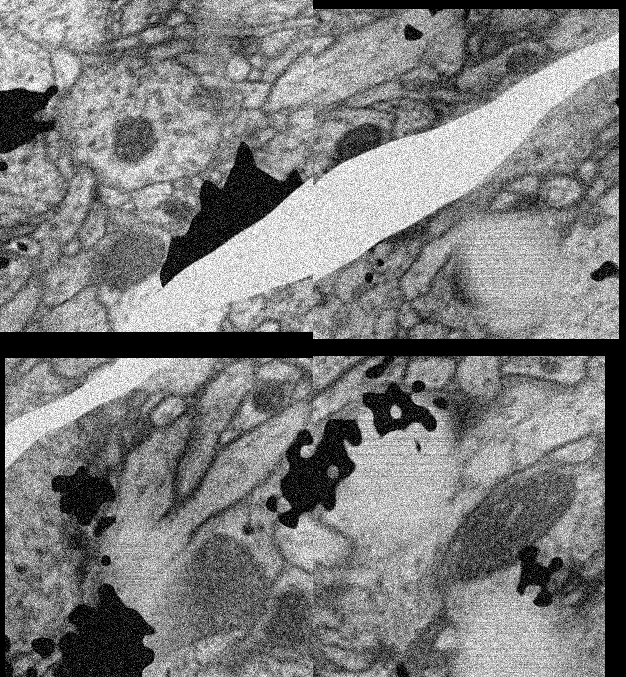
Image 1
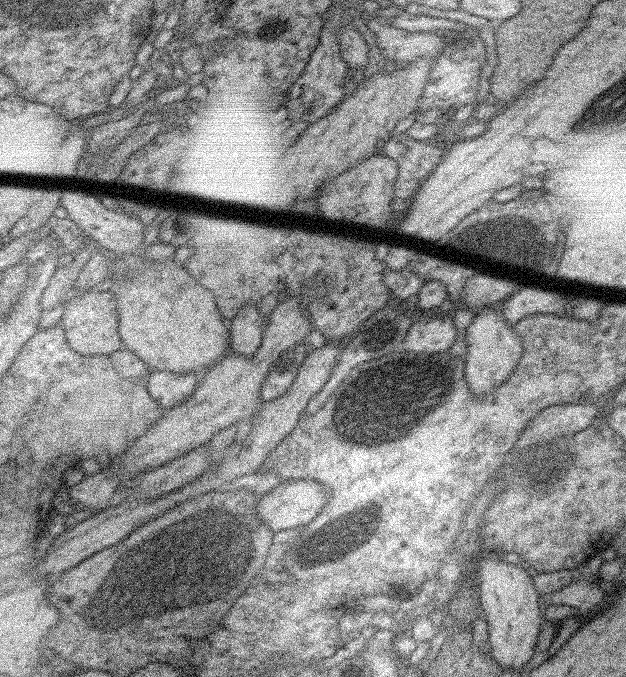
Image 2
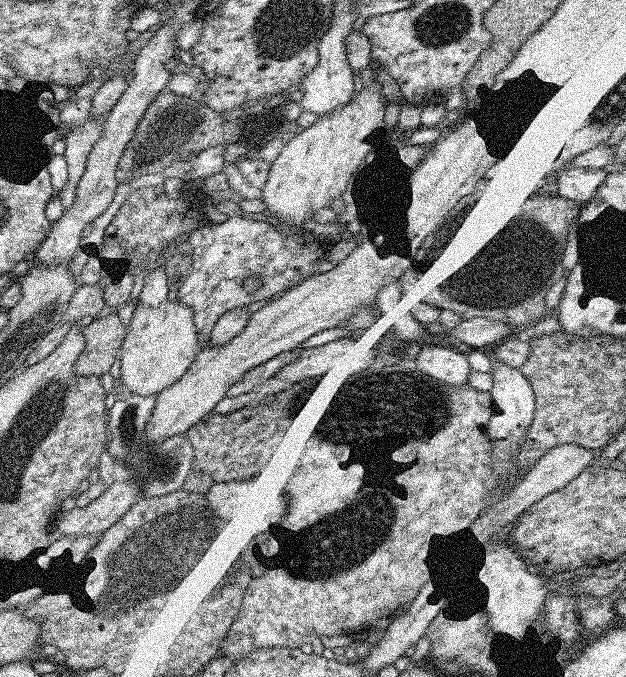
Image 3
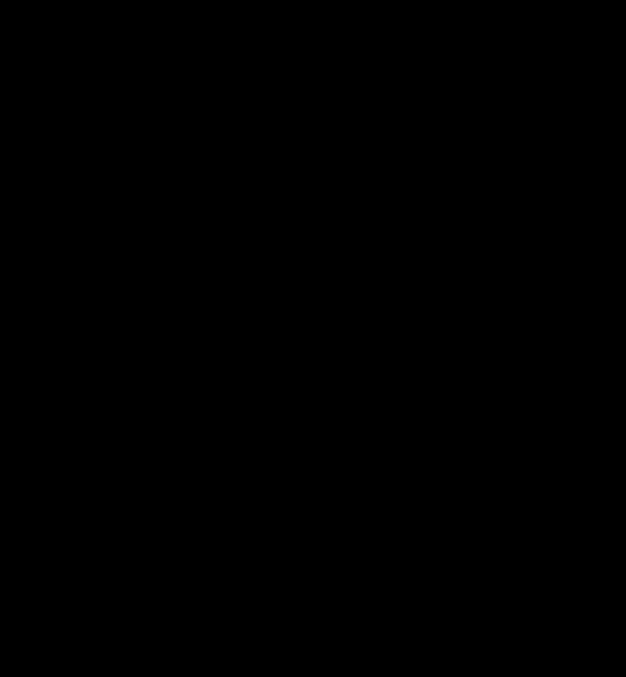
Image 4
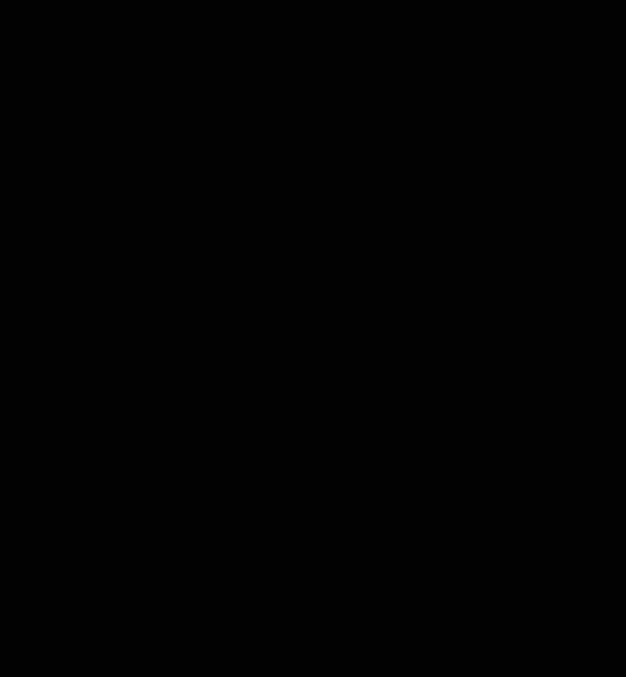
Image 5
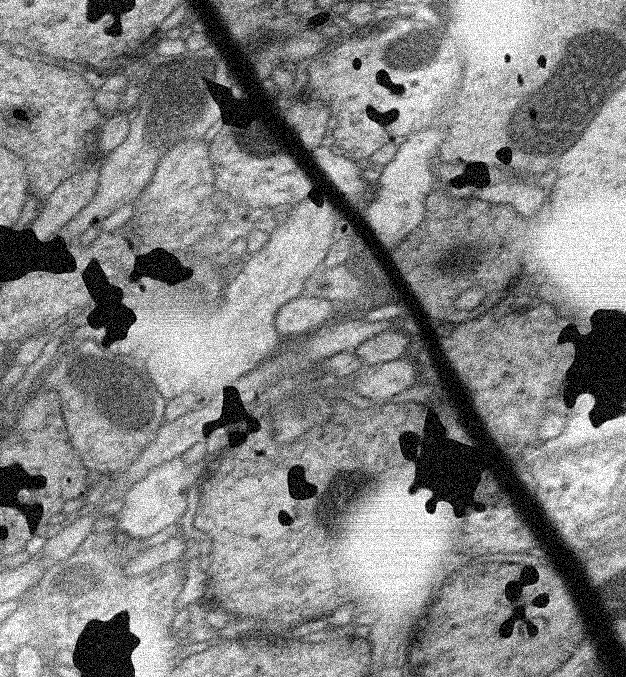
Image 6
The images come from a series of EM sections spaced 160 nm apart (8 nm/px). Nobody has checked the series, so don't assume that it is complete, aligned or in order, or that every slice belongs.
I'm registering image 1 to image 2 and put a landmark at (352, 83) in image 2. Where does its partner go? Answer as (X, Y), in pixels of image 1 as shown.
(329, 54)

